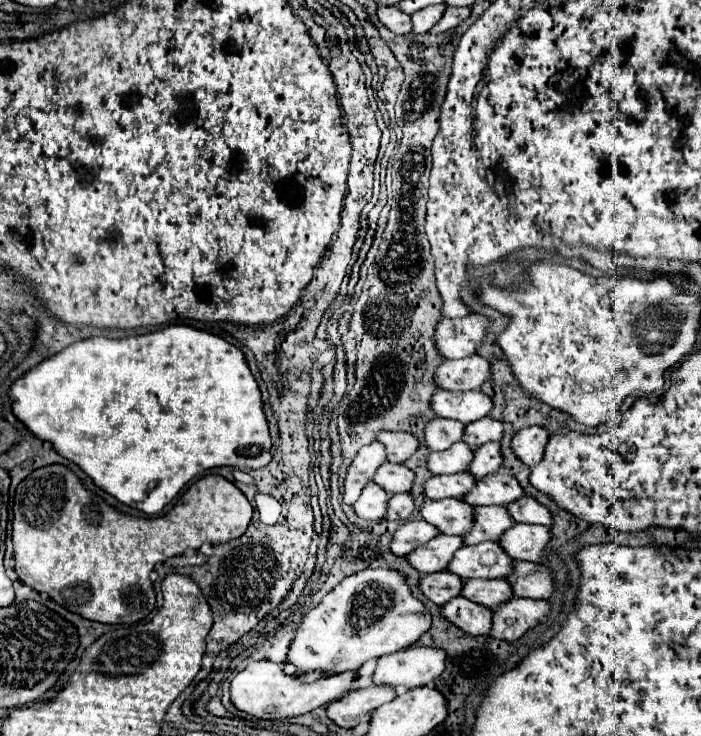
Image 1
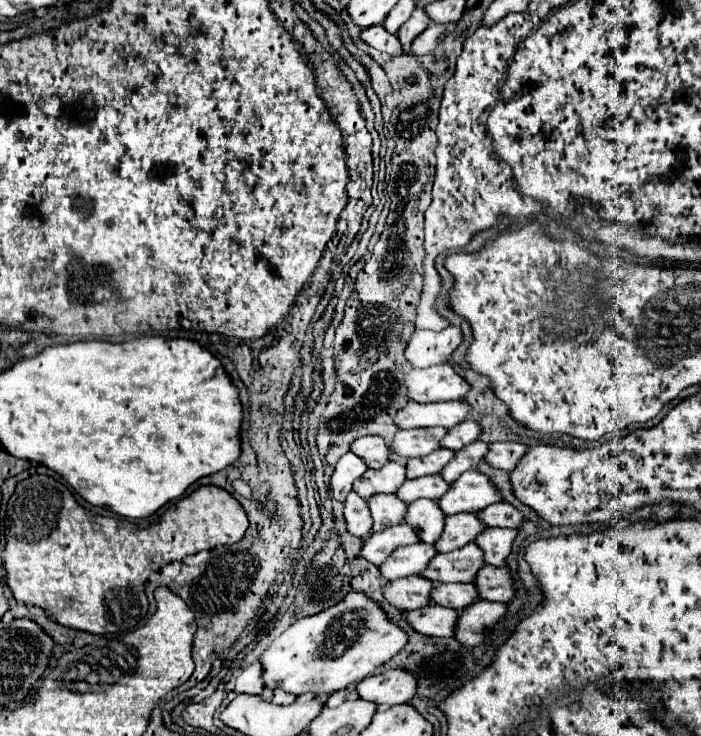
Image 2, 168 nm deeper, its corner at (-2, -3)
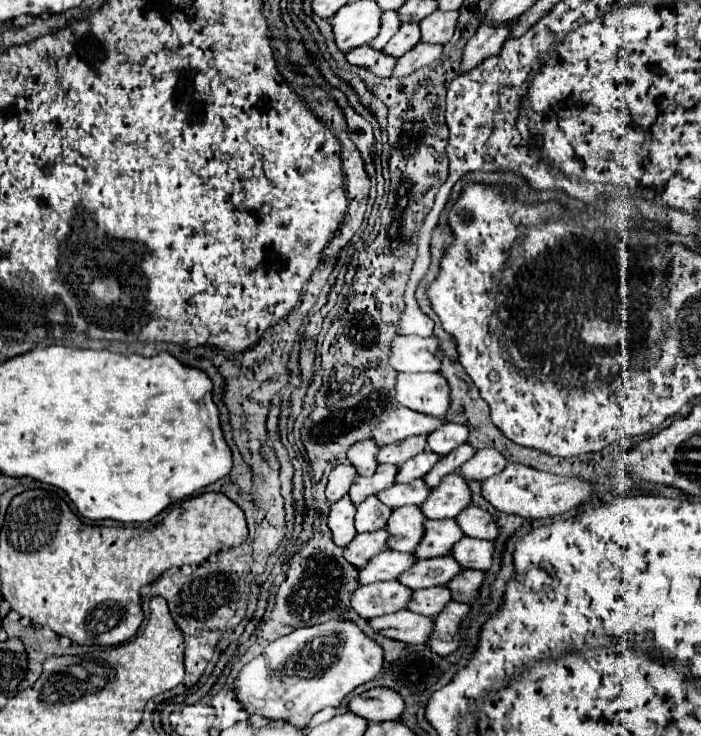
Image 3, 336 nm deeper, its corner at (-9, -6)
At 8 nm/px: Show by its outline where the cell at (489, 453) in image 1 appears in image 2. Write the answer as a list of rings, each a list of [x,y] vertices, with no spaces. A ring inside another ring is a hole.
[[[475,441],[475,443],[471,443],[471,447],[463,447],[463,451],[457,451],[455,459],[441,471],[441,477],[447,483],[457,481],[461,473],[477,469],[479,463],[483,463],[487,451],[489,451],[489,445],[483,441]]]

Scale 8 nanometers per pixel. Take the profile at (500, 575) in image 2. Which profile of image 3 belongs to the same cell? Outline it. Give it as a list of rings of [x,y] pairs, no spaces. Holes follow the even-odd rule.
[[[462,570],[460,574],[456,574],[446,584],[446,588],[450,588],[452,600],[468,604],[468,602],[474,602],[482,580],[484,580],[484,572],[480,572],[480,570]]]

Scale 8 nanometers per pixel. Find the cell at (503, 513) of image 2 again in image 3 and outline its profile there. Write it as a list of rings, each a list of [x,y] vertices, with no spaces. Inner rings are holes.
[[[468,506],[454,520],[464,532],[464,536],[478,538],[478,540],[494,540],[498,536],[498,526],[494,518],[482,508]]]

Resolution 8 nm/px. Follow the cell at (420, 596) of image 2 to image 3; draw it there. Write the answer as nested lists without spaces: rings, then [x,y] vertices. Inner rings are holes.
[[[398,580],[374,582],[356,588],[350,596],[350,606],[358,612],[358,616],[374,618],[406,608],[406,602],[410,602],[410,594],[412,590],[398,584]]]

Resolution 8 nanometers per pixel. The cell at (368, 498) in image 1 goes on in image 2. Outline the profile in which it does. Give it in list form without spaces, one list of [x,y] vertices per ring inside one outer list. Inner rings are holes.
[[[351,491],[351,495],[347,495],[345,499],[345,521],[347,521],[347,531],[351,531],[357,537],[367,537],[371,533],[371,511],[367,507],[367,501],[359,495],[355,495],[355,491]]]

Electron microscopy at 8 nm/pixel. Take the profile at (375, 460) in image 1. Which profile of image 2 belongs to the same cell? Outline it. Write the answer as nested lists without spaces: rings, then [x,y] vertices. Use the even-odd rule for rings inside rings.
[[[347,453],[343,455],[337,465],[335,465],[335,471],[331,475],[331,491],[333,491],[333,497],[337,501],[345,501],[345,497],[353,491],[353,481],[357,481],[365,471],[367,471],[367,463],[363,459],[359,459],[355,453]]]

